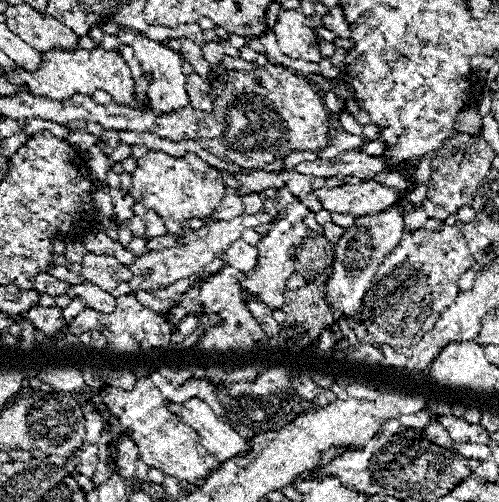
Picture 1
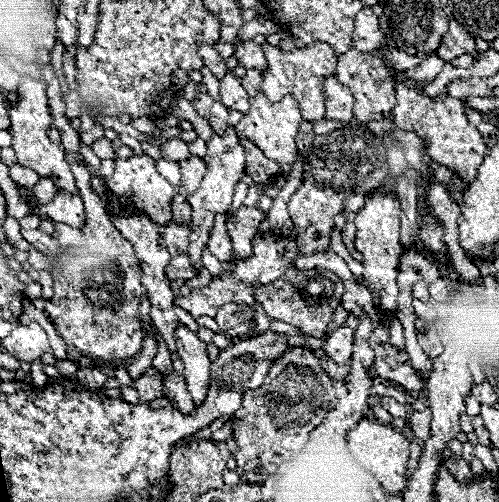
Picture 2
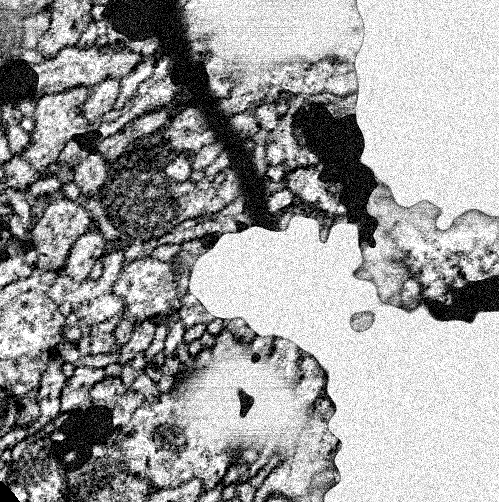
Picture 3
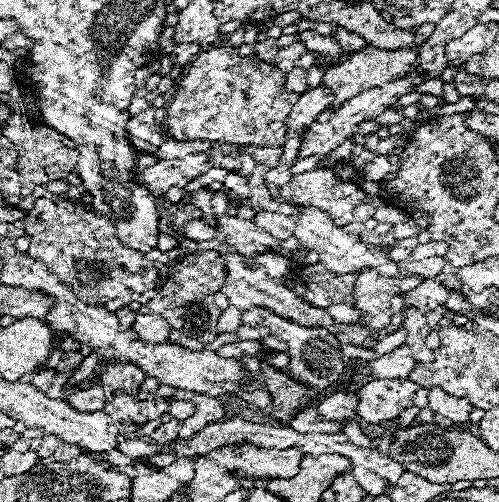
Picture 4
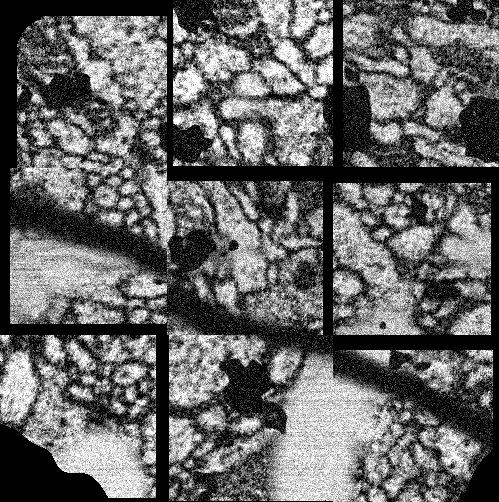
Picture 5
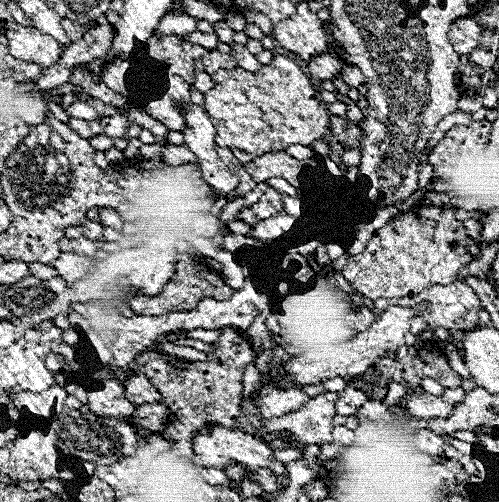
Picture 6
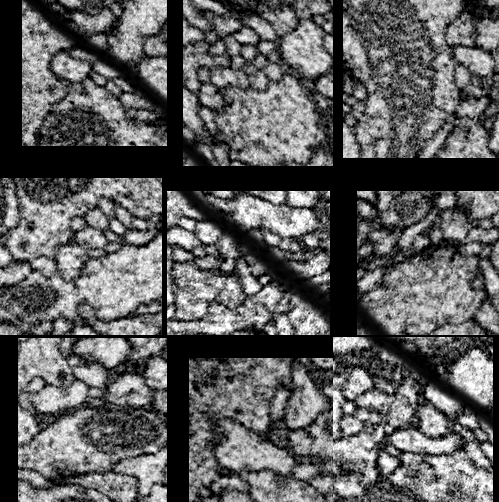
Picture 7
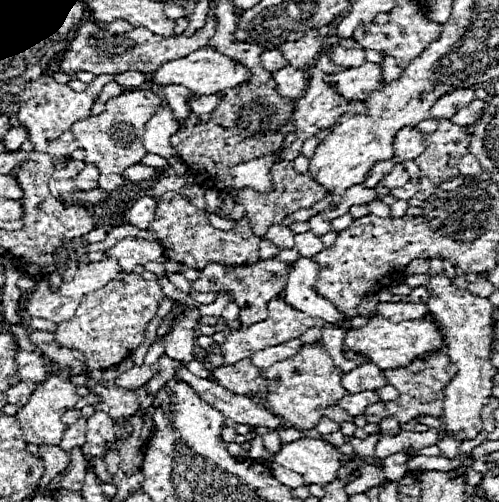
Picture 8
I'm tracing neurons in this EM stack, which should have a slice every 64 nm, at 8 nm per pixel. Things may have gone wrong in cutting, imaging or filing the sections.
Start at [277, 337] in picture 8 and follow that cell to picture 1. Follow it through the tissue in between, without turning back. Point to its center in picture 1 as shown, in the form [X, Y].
[371, 198]

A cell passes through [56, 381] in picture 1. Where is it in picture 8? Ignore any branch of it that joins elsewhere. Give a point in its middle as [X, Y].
[373, 0]

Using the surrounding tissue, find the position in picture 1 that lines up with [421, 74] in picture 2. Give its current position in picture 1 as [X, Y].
[109, 420]

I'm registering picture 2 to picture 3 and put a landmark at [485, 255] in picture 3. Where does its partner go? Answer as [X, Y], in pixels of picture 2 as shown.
[114, 462]

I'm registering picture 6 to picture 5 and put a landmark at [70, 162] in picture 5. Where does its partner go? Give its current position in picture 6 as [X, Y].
[24, 253]

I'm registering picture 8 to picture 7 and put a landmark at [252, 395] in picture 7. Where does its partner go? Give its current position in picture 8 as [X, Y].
[208, 119]

